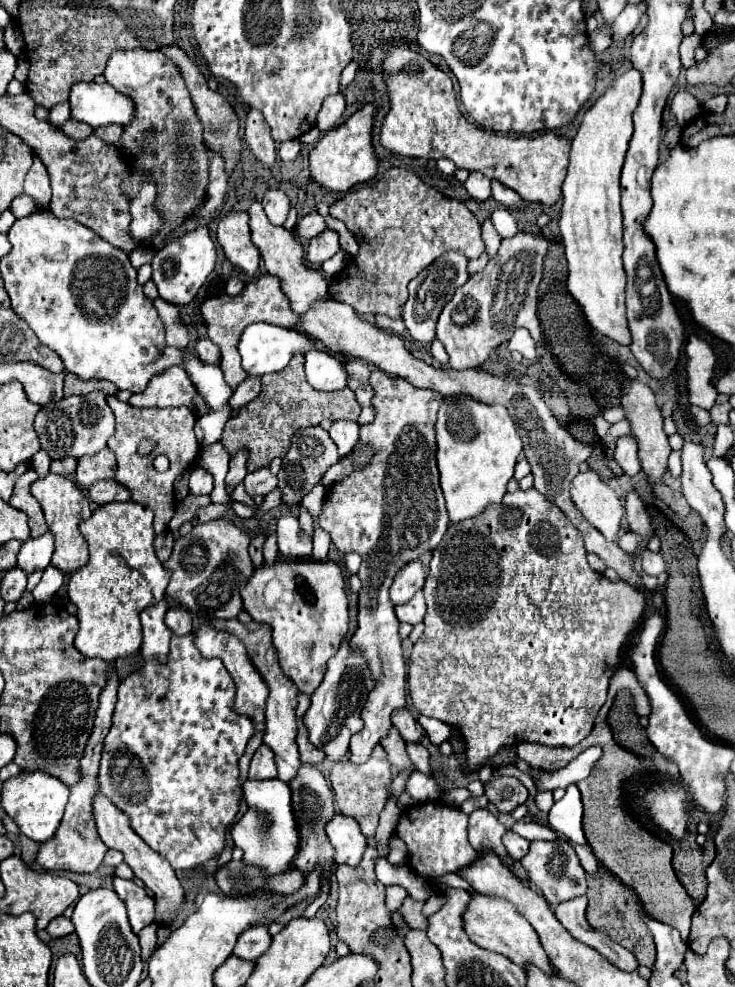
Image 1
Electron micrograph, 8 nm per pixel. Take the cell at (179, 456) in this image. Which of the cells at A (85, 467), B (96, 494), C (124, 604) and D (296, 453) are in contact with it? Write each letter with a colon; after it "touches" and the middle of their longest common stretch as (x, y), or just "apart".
A: touches (115, 459)
B: touches (124, 486)
C: touches (150, 510)
D: apart

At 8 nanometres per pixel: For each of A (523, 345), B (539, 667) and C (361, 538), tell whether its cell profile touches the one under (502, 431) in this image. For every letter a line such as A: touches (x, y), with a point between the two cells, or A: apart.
A: apart
B: touches (481, 512)
C: touches (437, 464)

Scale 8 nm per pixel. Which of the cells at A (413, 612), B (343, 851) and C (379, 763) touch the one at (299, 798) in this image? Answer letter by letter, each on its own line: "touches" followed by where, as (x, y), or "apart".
A: apart
B: touches (328, 839)
C: touches (332, 792)

